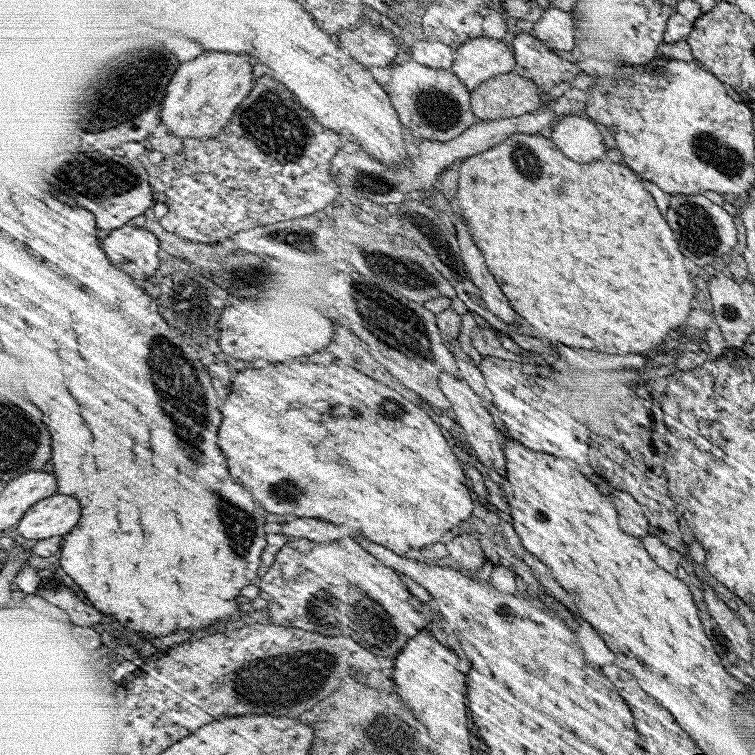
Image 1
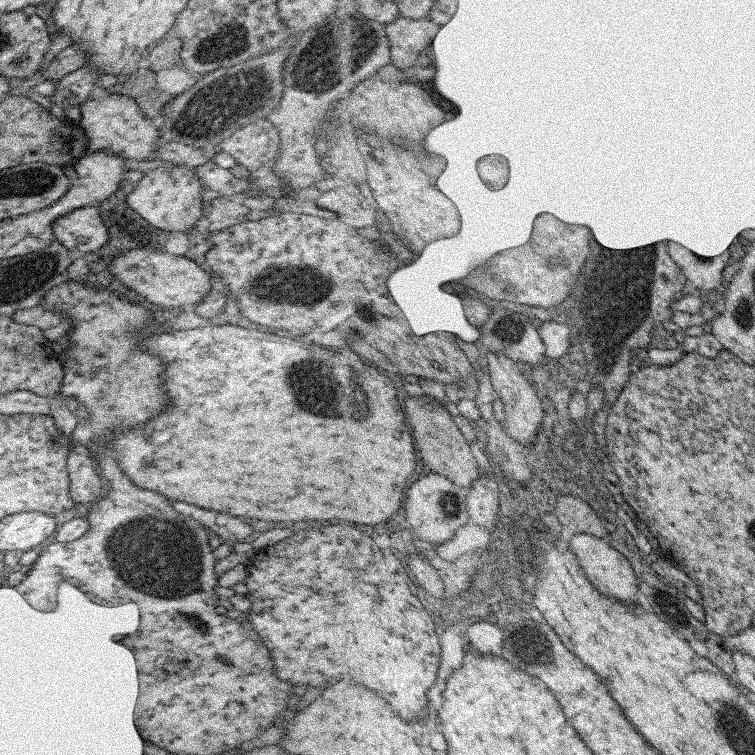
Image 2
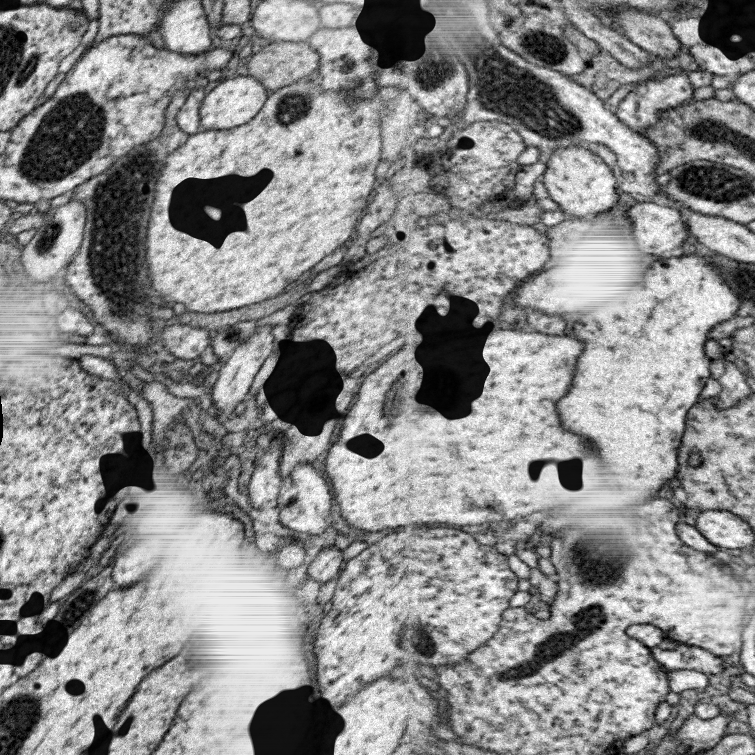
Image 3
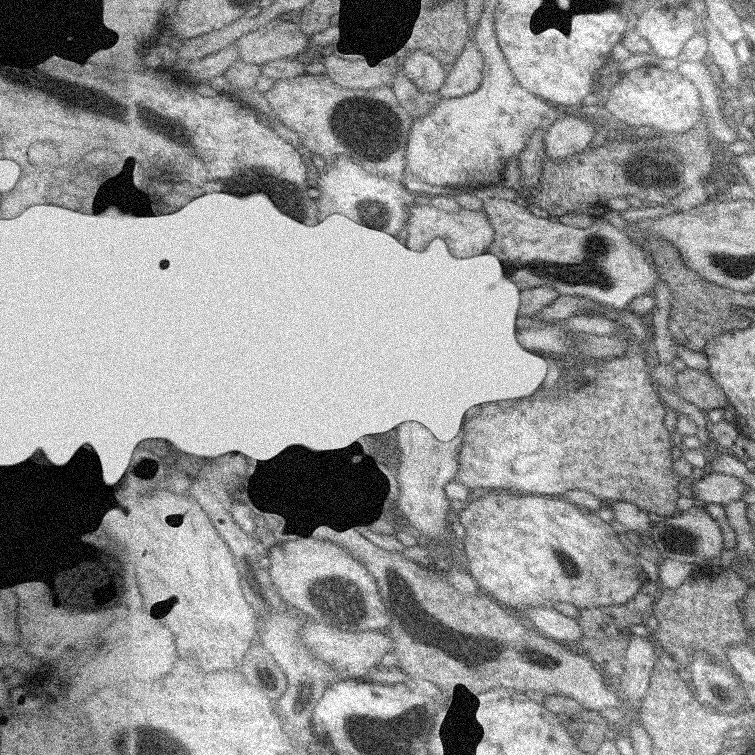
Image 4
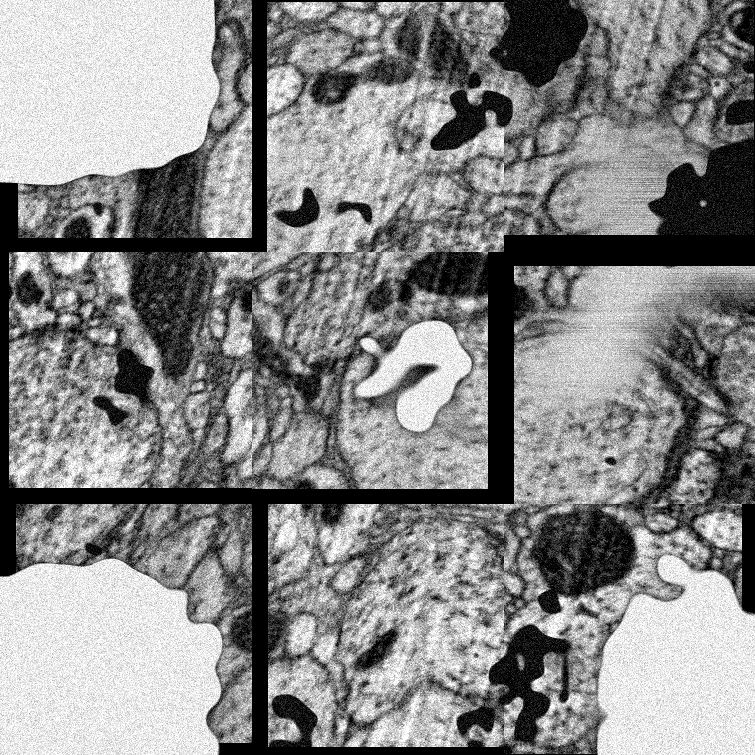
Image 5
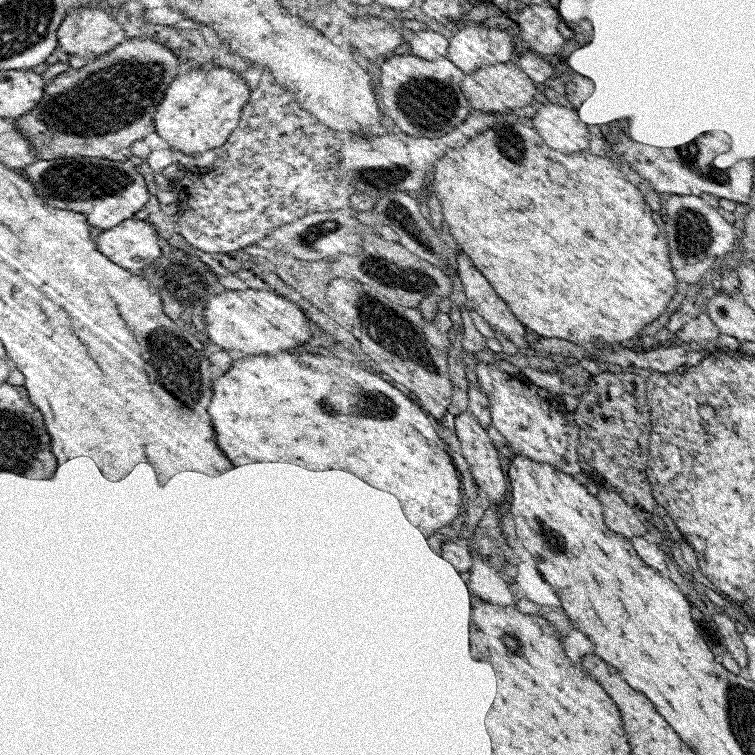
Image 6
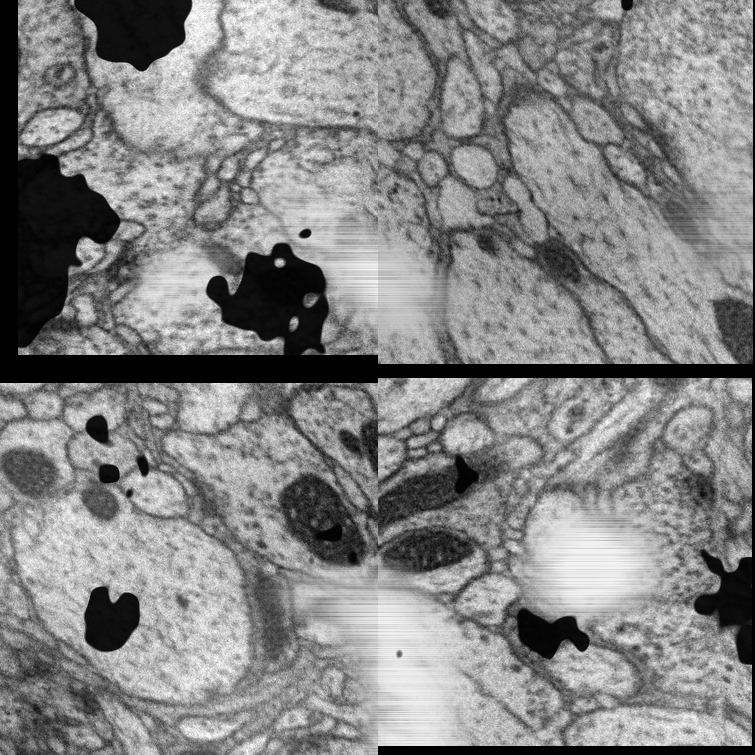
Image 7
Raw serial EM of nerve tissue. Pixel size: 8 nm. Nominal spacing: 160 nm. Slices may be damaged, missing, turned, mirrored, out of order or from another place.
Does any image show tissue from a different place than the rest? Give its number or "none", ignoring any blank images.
4

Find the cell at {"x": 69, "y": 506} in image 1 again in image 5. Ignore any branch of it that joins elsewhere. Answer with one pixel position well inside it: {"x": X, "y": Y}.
{"x": 728, "y": 530}

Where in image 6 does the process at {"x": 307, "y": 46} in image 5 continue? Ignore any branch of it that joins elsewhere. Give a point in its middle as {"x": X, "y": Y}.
{"x": 500, "y": 87}

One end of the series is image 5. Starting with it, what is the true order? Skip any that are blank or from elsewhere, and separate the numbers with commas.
5, 2, 3, 7, 6, 1

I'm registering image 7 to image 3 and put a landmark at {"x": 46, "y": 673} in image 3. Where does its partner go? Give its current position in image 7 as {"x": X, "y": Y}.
{"x": 705, "y": 281}

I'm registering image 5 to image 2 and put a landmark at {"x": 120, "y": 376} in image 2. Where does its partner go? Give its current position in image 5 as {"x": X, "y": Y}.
{"x": 644, "y": 390}

